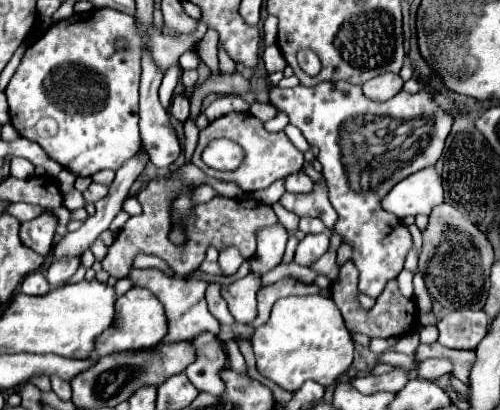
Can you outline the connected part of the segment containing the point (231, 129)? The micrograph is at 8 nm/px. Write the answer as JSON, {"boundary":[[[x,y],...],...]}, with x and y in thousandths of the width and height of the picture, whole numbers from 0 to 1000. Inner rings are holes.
{"boundary":[[[460,273],[452,283],[440,283],[432,288],[428,298],[420,298],[408,317],[400,317],[400,337],[396,337],[396,356],[392,356],[392,371],[384,380],[384,400],[392,400],[412,429],[428,429],[428,434],[444,441],[470,444],[488,468],[506,471],[510,466],[536,459],[544,444],[584,424],[584,420],[596,420],[608,400],[608,380],[588,361],[588,351],[576,341],[576,332],[568,322],[536,322],[528,312],[528,298],[516,293],[512,283],[504,278],[484,278],[484,273]],[[432,337],[456,337],[456,341],[472,341],[472,351],[484,356],[488,366],[488,390],[484,400],[464,415],[464,420],[452,420],[452,415],[420,415],[400,376],[404,366],[416,356],[416,341],[432,341]]]}

